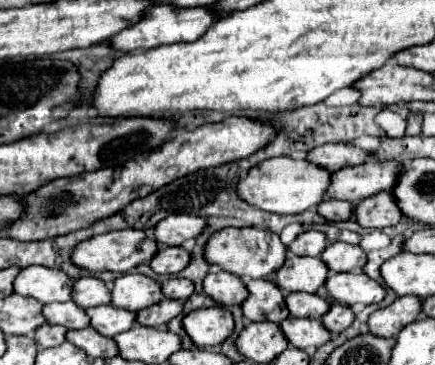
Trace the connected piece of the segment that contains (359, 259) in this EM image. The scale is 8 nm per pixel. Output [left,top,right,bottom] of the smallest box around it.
[322,243,366,273]

